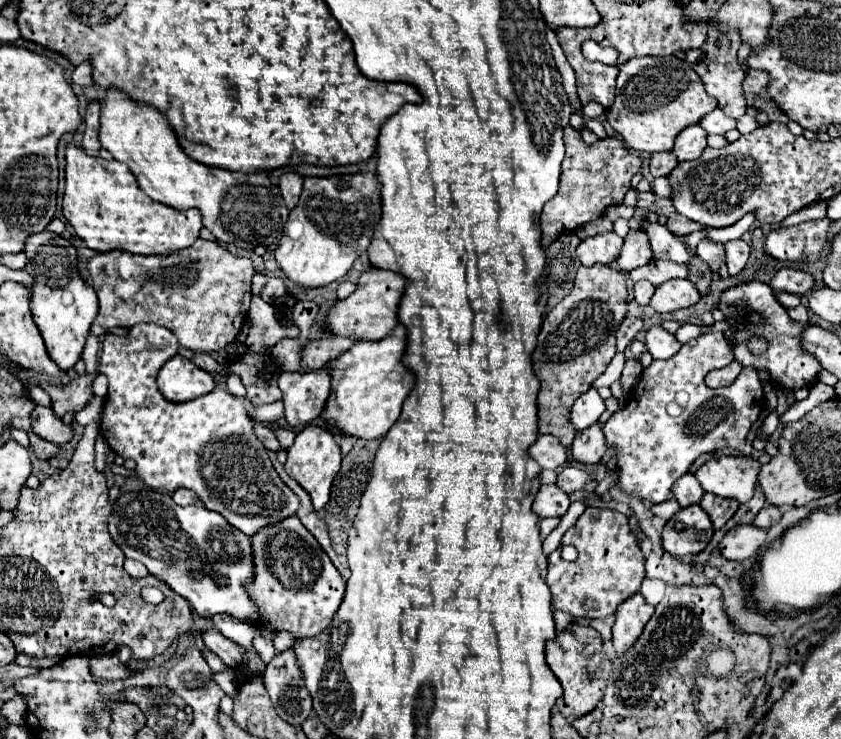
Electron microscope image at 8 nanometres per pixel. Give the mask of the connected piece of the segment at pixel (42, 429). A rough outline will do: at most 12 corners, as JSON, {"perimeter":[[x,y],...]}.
{"perimeter":[[49,407],[31,413],[35,435],[55,445],[71,441],[65,425]]}

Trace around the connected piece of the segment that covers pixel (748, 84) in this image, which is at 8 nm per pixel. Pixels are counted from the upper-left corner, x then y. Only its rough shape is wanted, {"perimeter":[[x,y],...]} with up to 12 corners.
{"perimeter":[[747,71],[745,93],[759,93],[767,87],[765,71]]}

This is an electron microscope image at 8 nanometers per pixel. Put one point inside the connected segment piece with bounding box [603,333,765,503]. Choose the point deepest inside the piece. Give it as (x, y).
(654, 448)

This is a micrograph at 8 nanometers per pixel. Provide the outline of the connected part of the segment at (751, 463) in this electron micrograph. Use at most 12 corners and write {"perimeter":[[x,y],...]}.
{"perimeter":[[723,455],[695,477],[705,491],[745,503],[753,497],[759,461]]}

